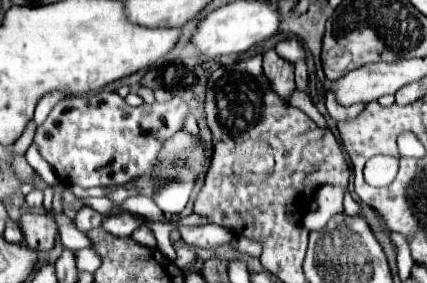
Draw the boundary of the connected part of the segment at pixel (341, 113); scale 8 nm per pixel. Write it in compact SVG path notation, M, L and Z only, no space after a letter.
M327 92L327 112L329 112L329 116L335 120L335 122L347 122L347 120L355 120L359 114L361 114L361 110L363 110L365 106L363 104L355 104L355 106L349 106L349 108L343 108L343 106L339 106L337 102L335 102L335 98L331 96L331 92Z

